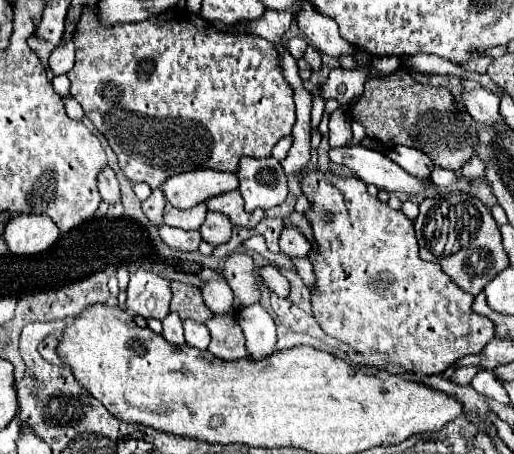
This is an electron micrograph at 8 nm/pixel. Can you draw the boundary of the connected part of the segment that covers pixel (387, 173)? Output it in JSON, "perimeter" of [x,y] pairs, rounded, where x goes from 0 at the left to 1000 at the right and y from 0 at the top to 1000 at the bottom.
{"perimeter":[[[700,317],[677,322],[677,326],[646,326],[642,352],[689,374],[704,401],[728,405],[732,414],[743,414],[755,423],[782,423],[794,432],[809,432],[829,423],[837,410],[844,410],[837,392],[798,388],[751,339],[708,326]]]}

